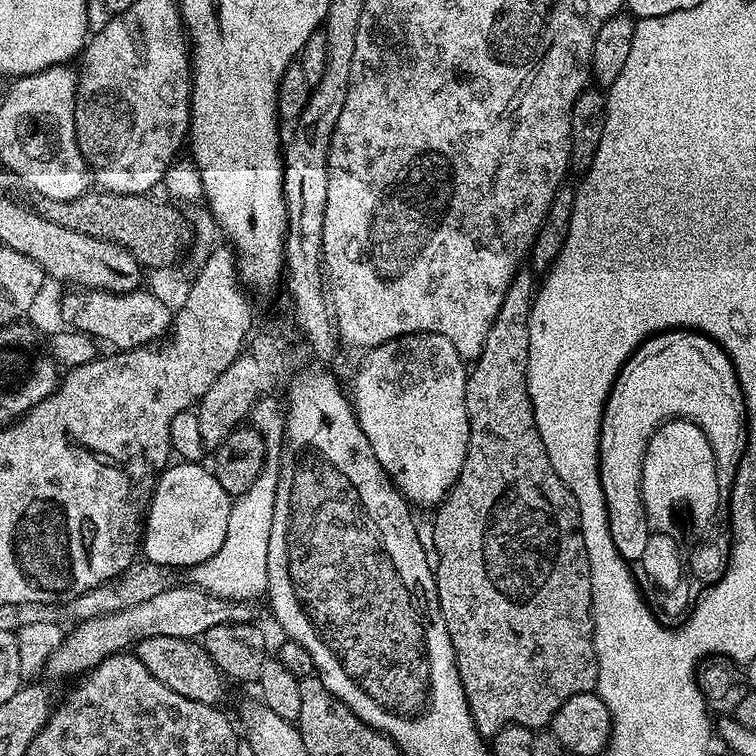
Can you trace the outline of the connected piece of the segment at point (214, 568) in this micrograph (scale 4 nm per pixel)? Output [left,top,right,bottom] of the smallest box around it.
[190,474,278,601]

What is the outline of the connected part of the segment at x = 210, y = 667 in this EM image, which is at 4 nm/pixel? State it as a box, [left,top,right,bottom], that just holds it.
[134,636,226,706]

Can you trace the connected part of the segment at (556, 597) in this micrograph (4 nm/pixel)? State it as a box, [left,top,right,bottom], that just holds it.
[431,270,598,738]

